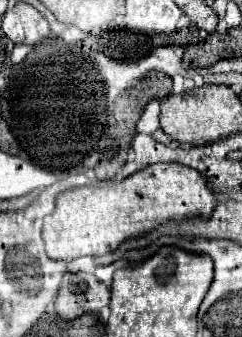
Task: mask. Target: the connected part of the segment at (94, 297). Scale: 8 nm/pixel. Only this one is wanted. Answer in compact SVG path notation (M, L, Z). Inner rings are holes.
M65 272L57 298L55 312L63 318L77 318L85 312L99 312L109 304L109 288L87 272Z

